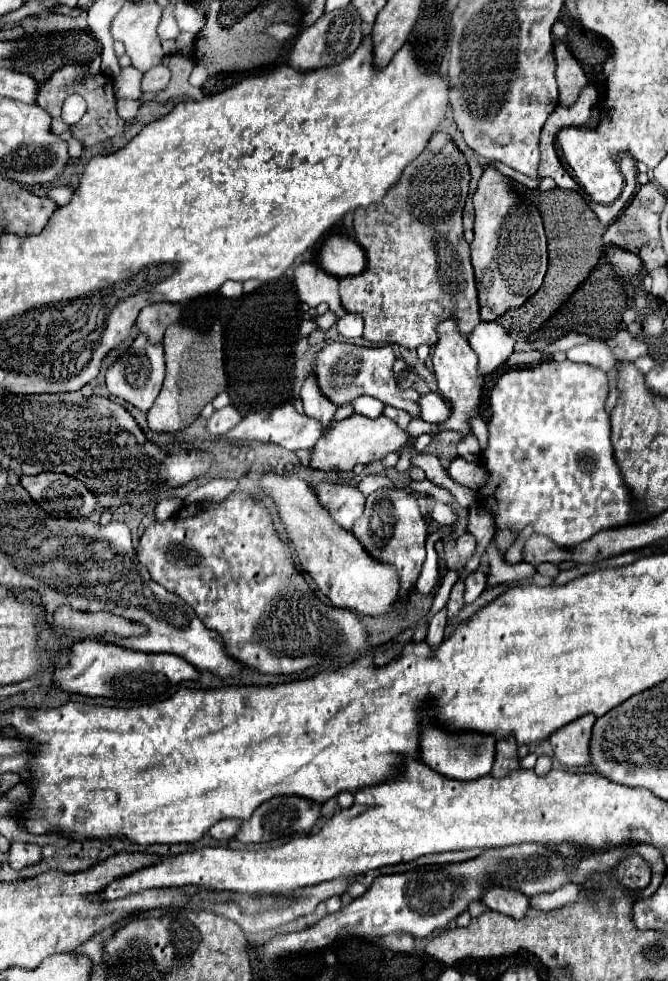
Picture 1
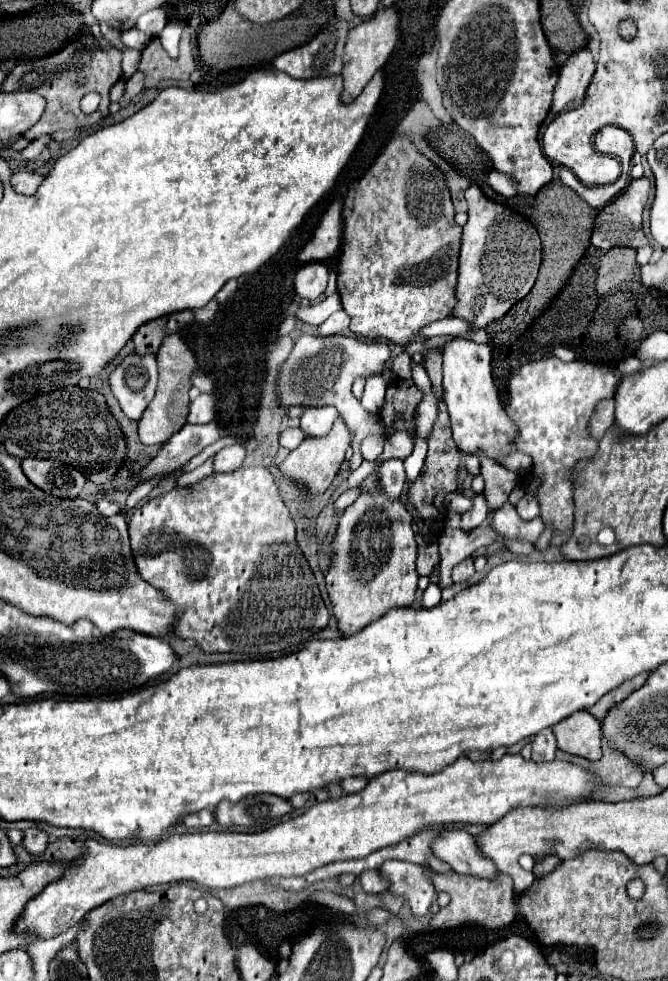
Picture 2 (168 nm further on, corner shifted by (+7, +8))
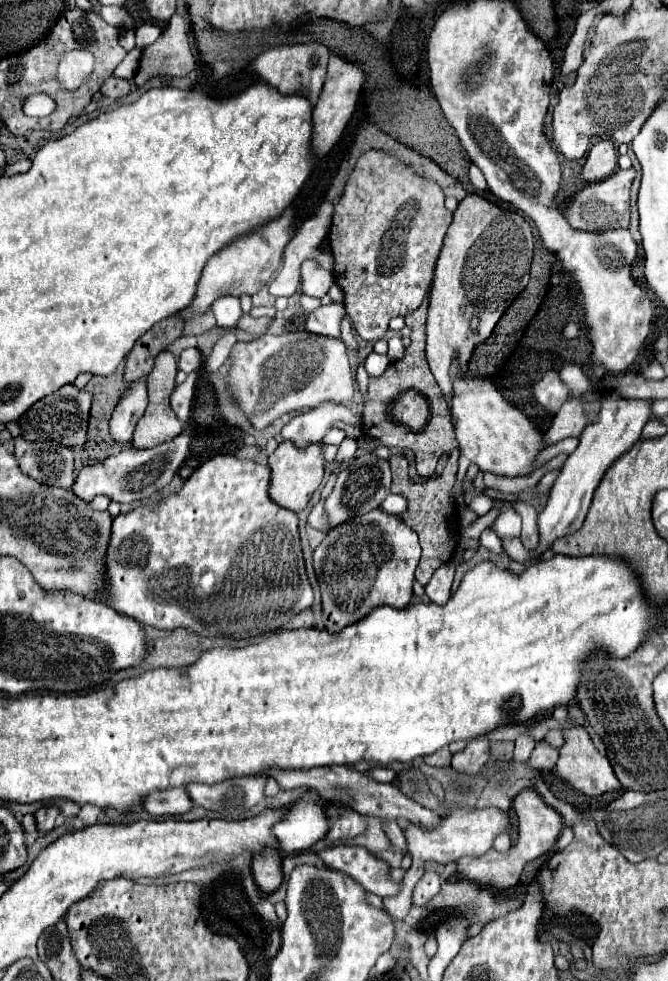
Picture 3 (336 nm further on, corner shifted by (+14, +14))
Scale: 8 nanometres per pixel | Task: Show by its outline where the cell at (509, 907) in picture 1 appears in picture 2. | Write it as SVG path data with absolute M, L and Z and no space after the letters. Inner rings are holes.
M460 829L444 831L434 841L432 849L436 857L450 863L452 869L460 875L474 875L478 879L488 879L488 881L496 881L500 877L500 871L496 869L492 859L482 855L474 837L468 835L466 831Z

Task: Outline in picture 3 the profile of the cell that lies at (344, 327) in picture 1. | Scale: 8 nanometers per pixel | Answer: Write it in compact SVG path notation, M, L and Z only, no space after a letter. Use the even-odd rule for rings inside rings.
M331 303L331 305L323 305L319 309L315 309L305 323L305 329L309 333L317 333L317 335L325 335L325 337L333 337L337 339L341 335L339 325L343 319L343 307L339 303Z

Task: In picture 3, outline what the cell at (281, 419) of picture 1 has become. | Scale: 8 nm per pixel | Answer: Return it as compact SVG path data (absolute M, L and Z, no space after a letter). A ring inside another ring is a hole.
M187 429L181 437L175 437L173 441L167 441L165 445L157 445L153 449L143 449L143 451L135 449L135 447L123 449L121 453L115 453L101 463L81 467L71 489L79 499L83 499L87 503L97 495L105 495L117 503L141 501L141 499L153 495L155 491L163 489L173 479L175 471L187 457L189 443L191 443L191 429Z

